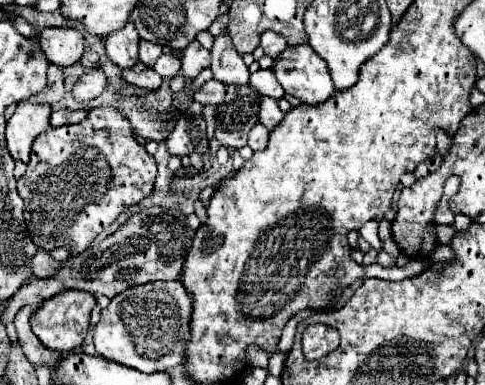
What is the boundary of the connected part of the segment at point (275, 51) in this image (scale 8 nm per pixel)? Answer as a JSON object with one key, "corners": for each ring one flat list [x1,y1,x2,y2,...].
{"corners":[[267,30,267,32,263,32,259,46,263,48,263,52,265,52,267,56,275,58,275,56,279,56,279,54,287,48,287,40,283,40,283,36,279,36,277,32]]}

